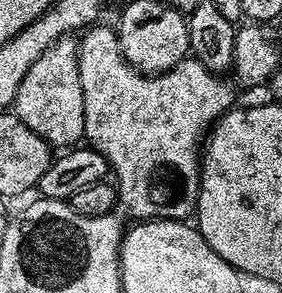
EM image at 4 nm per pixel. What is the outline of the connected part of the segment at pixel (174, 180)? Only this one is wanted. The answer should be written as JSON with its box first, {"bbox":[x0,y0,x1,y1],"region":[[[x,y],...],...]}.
{"bbox":[78,23,233,221],"region":[[[104,23],[97,24],[89,28],[78,41],[78,79],[82,83],[84,92],[84,136],[83,140],[93,149],[97,149],[105,159],[107,159],[111,172],[116,173],[114,178],[118,186],[118,201],[124,205],[124,213],[136,221],[154,221],[163,219],[165,221],[182,221],[191,218],[196,211],[196,200],[200,190],[200,163],[202,160],[202,146],[209,136],[210,130],[217,120],[224,116],[229,109],[233,108],[232,89],[223,81],[223,76],[217,75],[195,59],[185,59],[180,61],[174,68],[168,69],[165,73],[149,75],[129,65],[124,57],[124,52],[120,46],[120,38],[115,28],[107,29]]]}

